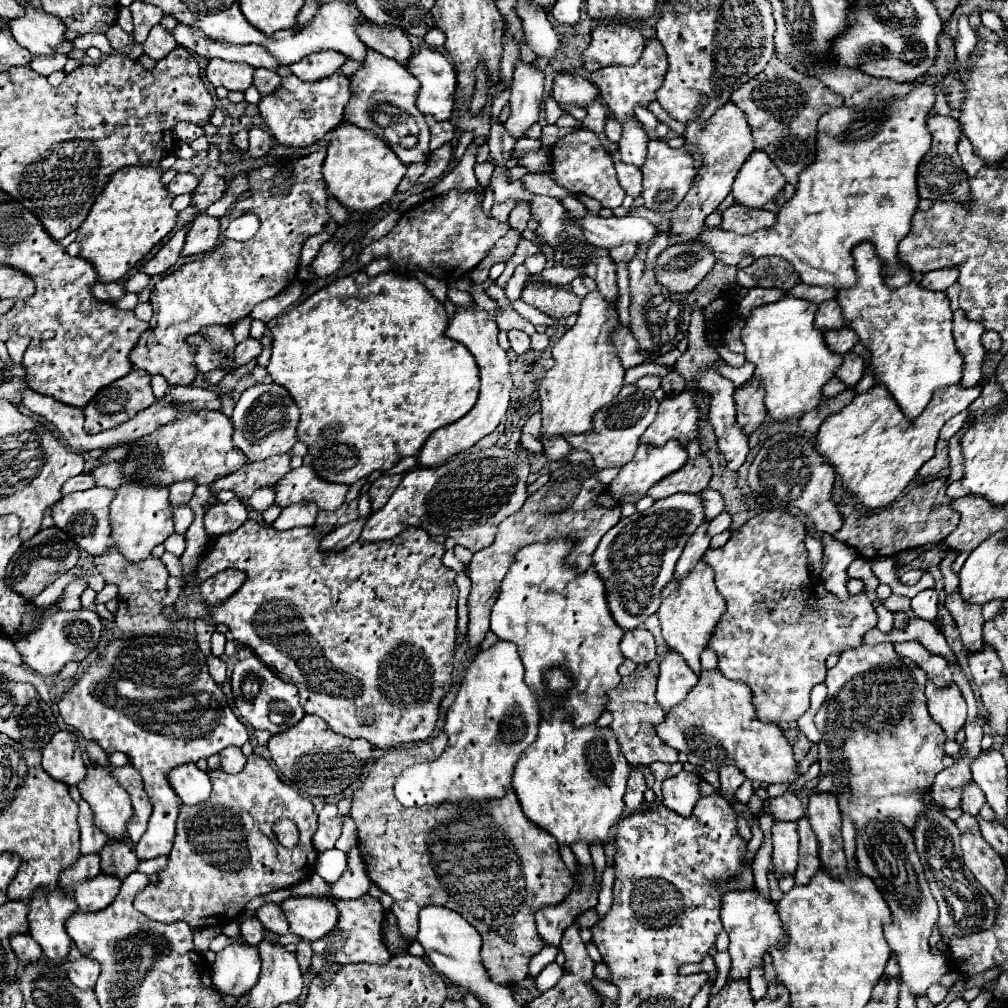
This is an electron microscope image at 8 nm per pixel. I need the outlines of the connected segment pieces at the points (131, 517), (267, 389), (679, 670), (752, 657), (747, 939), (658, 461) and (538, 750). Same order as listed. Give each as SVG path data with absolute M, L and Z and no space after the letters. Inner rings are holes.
M124 482L116 490L116 498L110 504L110 524L112 542L116 550L128 562L146 560L158 544L162 544L168 536L174 534L172 504L168 502L168 490L158 486L140 486L134 482Z
M274 382L252 386L242 392L240 400L234 406L232 442L238 450L242 450L246 454L248 460L266 460L270 456L290 452L292 446L298 442L298 436L296 436L298 418L300 418L298 406L286 388L282 388Z
M668 652L660 662L660 676L658 676L658 690L656 690L656 702L662 706L664 712L672 710L680 700L686 698L686 694L696 686L698 676L688 670L684 660Z
M772 510L748 520L722 548L710 548L702 558L714 568L716 588L726 600L726 614L710 640L710 648L718 654L718 670L726 678L750 686L754 708L764 722L798 720L810 708L810 690L824 682L826 658L832 652L860 646L862 636L876 628L876 610L866 594L850 596L848 602L840 602L824 588L822 580L810 576L804 538L806 524L802 518L784 510Z
M758 890L724 894L720 918L722 918L722 926L724 926L726 934L730 936L728 952L732 958L732 966L730 966L728 982L748 980L750 972L764 962L764 954L768 954L774 946L784 942L784 932L780 926L776 904L770 898L760 896Z
M670 440L666 446L654 448L648 444L638 446L632 462L622 466L620 474L610 482L610 496L616 500L626 500L630 496L646 496L650 486L674 474L686 464L686 448Z
M558 708L548 720L540 722L536 740L532 742L532 746L528 746L528 750L524 750L522 758L516 762L512 788L526 818L552 834L560 846L572 846L580 840L584 840L588 846L606 846L610 842L610 828L622 818L624 812L624 792L630 764L620 754L616 736L610 732L610 728L598 728L594 724L574 728L568 721L570 718L566 712Z

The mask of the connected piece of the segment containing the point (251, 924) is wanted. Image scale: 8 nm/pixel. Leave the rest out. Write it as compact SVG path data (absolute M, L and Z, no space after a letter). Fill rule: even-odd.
M254 918L242 920L242 924L240 924L240 932L242 932L244 940L248 944L252 944L252 946L256 946L262 940L262 930L264 930L264 926L258 920L254 920Z

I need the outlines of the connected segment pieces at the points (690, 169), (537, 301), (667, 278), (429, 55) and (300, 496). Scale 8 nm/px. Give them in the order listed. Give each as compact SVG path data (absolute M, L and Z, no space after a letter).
M650 140L646 162L642 166L642 176L644 176L642 180L644 206L652 212L672 212L690 190L690 184L696 176L696 168L690 152L686 152L684 148L674 150L664 140Z
M532 280L520 296L526 304L538 308L552 318L568 318L580 310L580 298L568 288L556 288L540 280Z
M700 242L668 246L654 262L654 276L666 290L688 294L712 270L714 258Z
M420 48L418 52L412 52L412 58L408 58L406 70L420 82L420 94L416 98L416 108L422 114L432 114L436 120L450 120L452 118L452 94L456 88L456 76L454 66L436 50Z
M302 466L298 470L288 472L276 490L276 504L280 508L288 508L300 502L314 502L320 510L336 512L348 494L348 486L330 484L316 476L312 466Z

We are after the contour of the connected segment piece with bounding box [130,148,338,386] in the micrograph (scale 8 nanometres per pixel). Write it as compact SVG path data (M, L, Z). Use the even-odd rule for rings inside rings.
M320 148L308 156L282 158L282 162L248 172L250 196L238 200L230 216L256 214L260 218L258 234L246 242L224 240L210 254L172 270L154 284L150 294L154 308L150 328L130 352L134 368L162 374L168 384L188 386L196 376L196 364L186 336L196 334L208 324L232 326L236 320L248 316L256 304L278 296L296 278L302 244L314 234L334 234L338 228L326 208L328 194L322 178L324 156L326 148ZM224 256L228 256L228 260L222 260Z

